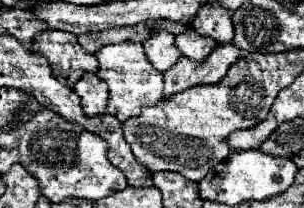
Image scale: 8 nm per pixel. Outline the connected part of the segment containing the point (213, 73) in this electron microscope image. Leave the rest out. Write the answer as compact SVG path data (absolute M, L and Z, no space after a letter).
M233 43L217 47L211 53L211 57L201 63L181 57L175 63L175 67L171 67L167 73L163 73L165 75L163 99L169 99L171 95L185 91L189 87L195 87L195 85L219 83L225 77L229 65L233 65L239 57L241 57L241 49L237 49Z

